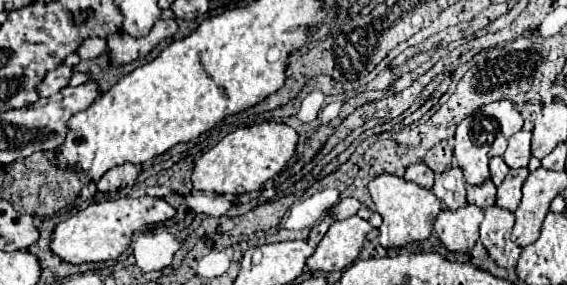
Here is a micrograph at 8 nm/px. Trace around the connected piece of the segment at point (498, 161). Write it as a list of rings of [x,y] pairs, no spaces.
[[[493,158],[493,160],[489,162],[489,170],[491,170],[491,182],[493,182],[495,186],[499,186],[499,184],[505,180],[505,176],[507,176],[509,166],[503,162],[503,158]]]

